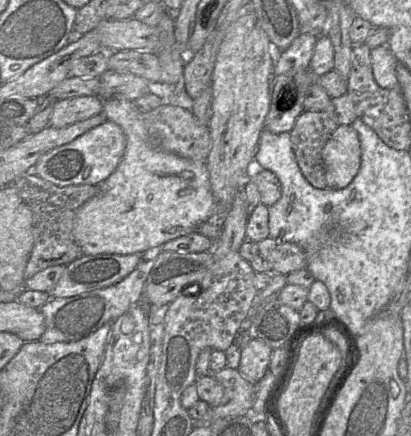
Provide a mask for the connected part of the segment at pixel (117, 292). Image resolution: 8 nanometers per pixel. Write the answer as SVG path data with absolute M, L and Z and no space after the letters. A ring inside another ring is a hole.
M142 254L142 260L128 276L106 288L91 290L73 297L51 298L40 309L45 318L45 331L39 341L52 344L75 342L88 337L137 304L143 298L143 287L154 264L155 254Z

